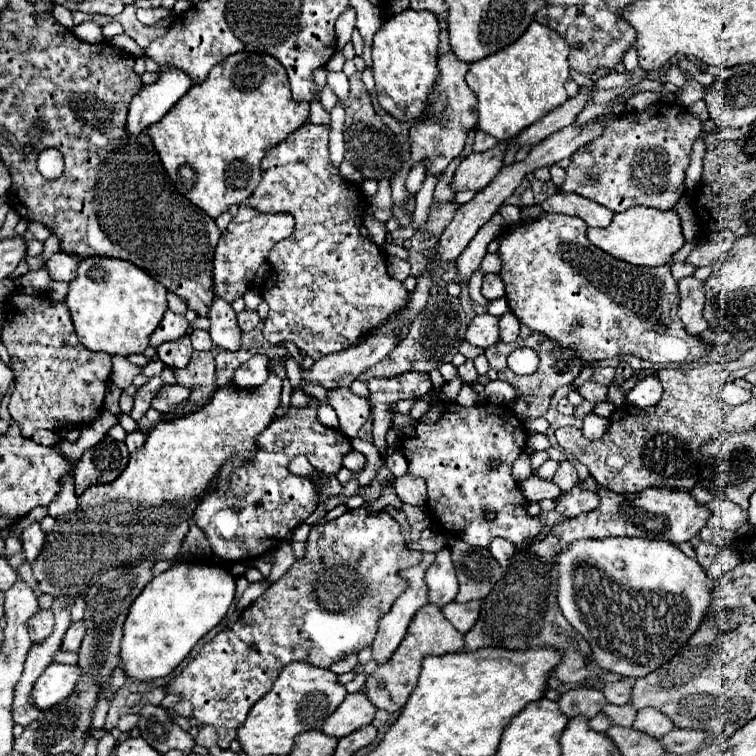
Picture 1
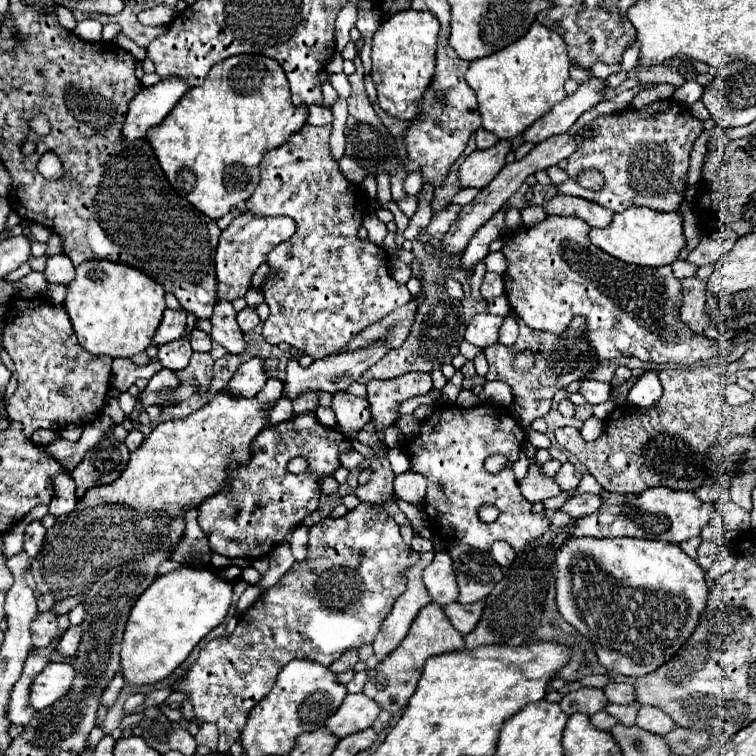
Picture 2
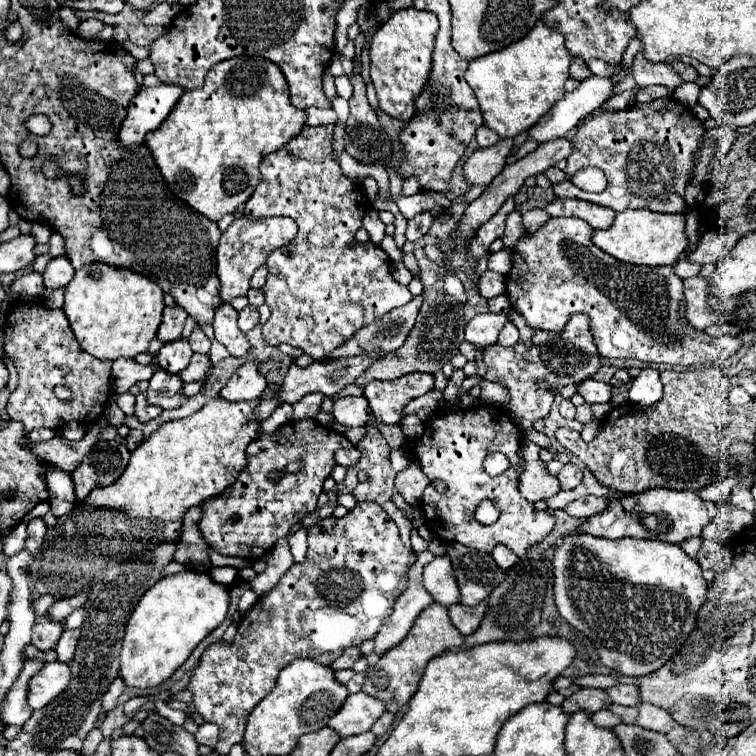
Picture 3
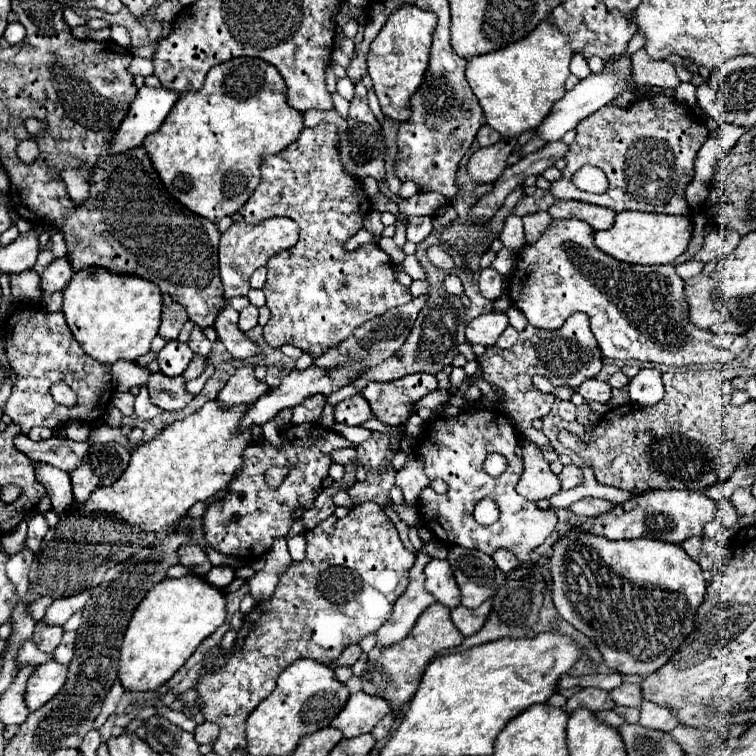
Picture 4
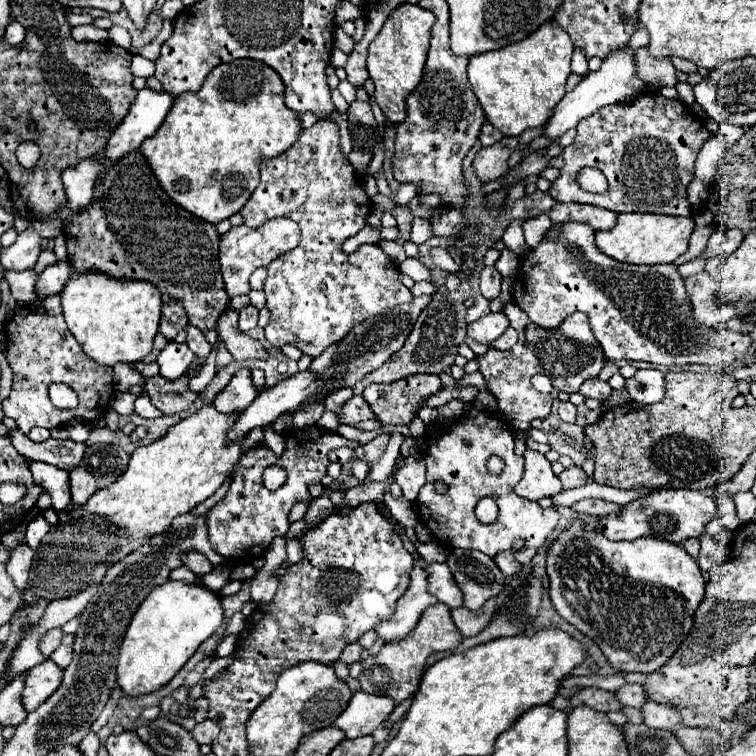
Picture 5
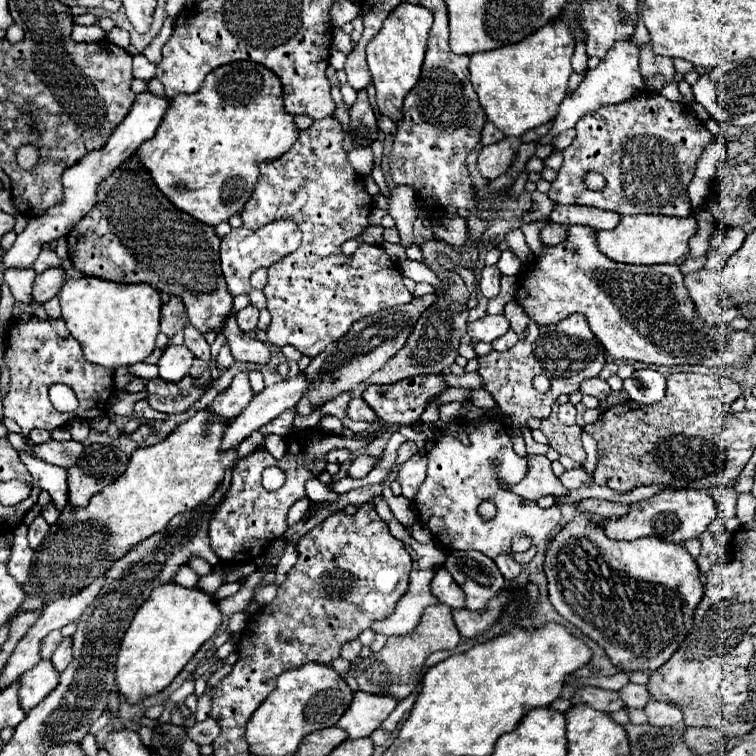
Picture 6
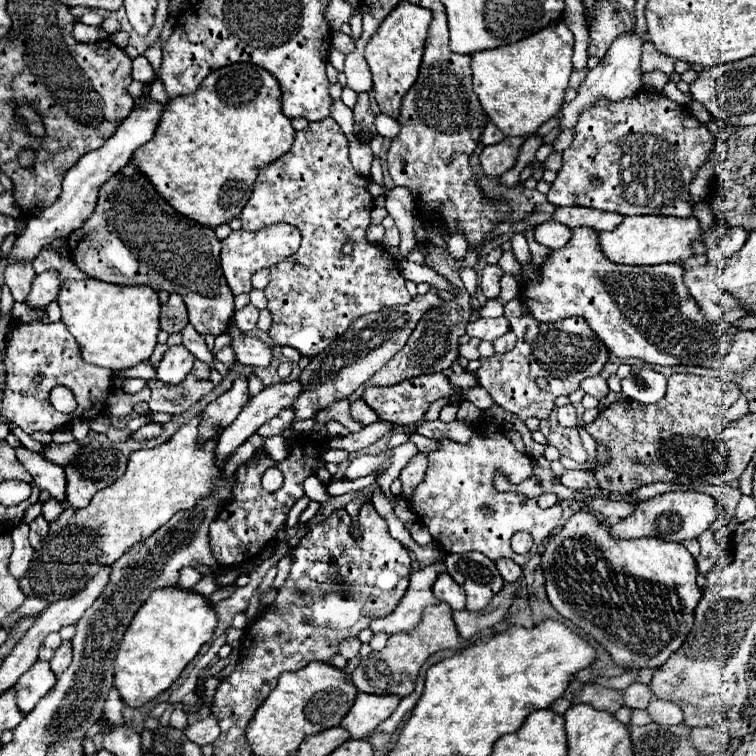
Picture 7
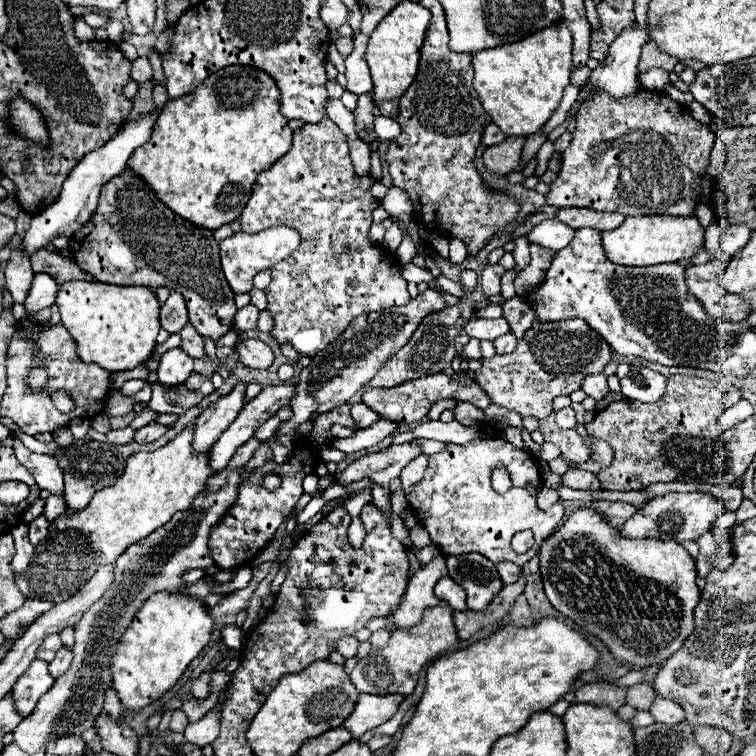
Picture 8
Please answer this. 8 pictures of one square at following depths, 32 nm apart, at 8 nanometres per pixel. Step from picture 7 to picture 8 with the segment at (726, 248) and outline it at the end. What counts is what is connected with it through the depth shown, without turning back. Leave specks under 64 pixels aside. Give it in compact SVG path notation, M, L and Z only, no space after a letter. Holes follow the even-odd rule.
M736 224L736 226L728 226L726 234L722 236L722 250L728 254L728 256L734 256L736 252L740 252L748 238L750 238L750 228L744 228L744 224Z

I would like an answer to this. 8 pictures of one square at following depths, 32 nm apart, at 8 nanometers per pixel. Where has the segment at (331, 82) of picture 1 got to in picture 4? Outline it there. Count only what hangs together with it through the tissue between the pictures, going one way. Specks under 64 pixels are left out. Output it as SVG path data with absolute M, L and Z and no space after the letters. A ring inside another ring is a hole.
M338 78L336 86L338 86L338 94L340 94L342 98L350 100L350 98L354 96L354 84L352 84L350 78Z

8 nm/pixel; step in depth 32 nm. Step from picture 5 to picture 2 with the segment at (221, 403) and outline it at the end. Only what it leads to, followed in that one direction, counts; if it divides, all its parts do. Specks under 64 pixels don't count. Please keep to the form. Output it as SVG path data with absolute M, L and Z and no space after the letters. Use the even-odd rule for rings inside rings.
M252 358L248 362L244 362L234 378L230 380L230 384L226 386L228 394L232 396L254 396L256 392L260 392L260 388L266 384L268 374L264 370L264 358Z

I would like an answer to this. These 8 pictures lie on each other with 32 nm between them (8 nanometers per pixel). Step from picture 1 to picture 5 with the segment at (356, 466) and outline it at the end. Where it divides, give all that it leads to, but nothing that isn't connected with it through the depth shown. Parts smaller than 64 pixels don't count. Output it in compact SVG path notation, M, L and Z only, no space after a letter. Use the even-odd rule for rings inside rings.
M338 448L338 450L332 450L330 452L330 460L332 462L338 462L338 464L346 464L354 458L354 450L352 448Z

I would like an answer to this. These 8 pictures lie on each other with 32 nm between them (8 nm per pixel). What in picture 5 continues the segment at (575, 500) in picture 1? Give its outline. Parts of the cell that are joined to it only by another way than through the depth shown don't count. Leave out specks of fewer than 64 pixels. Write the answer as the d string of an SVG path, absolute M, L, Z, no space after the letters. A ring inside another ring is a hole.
M586 498L586 500L580 500L572 506L574 512L578 514L588 514L588 516L604 516L604 514L612 514L612 512L618 512L620 506L614 504L614 502L606 502L606 500L594 500L594 498Z

